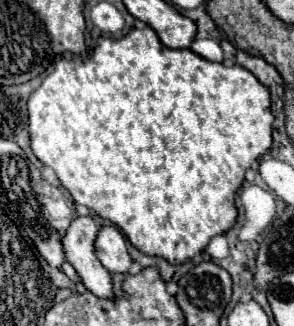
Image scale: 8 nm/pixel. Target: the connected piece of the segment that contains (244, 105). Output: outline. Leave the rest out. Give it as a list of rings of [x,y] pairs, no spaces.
[[[150,26],[142,30],[130,30],[124,38],[118,40],[100,36],[96,44],[96,54],[84,64],[58,60],[54,72],[48,74],[40,84],[40,88],[30,94],[26,106],[28,106],[32,152],[44,166],[50,166],[56,172],[60,184],[70,192],[72,200],[76,204],[92,208],[100,218],[116,224],[122,230],[122,234],[126,234],[126,238],[132,242],[132,246],[136,246],[140,252],[148,256],[160,256],[170,264],[182,264],[190,260],[192,256],[200,254],[206,248],[210,238],[224,234],[228,228],[234,226],[236,222],[234,196],[244,182],[244,172],[252,166],[254,160],[266,154],[272,144],[274,116],[270,112],[270,92],[256,80],[256,76],[252,76],[252,72],[240,66],[224,66],[218,62],[208,62],[198,54],[194,54],[192,50],[170,50],[158,40],[156,32]]]

